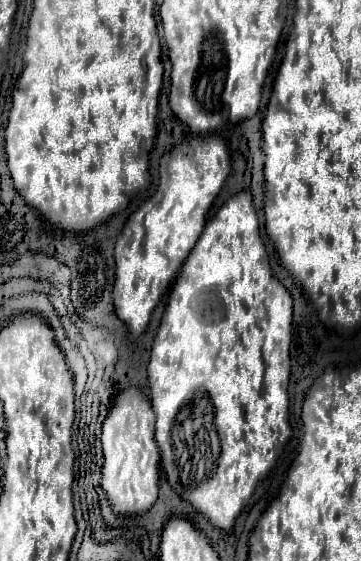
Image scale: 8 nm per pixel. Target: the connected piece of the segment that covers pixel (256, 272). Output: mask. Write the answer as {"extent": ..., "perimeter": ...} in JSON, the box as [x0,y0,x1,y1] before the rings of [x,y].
{"extent":[147,190,291,530],"perimeter":[[[247,190],[237,192],[207,220],[201,240],[187,256],[173,284],[147,366],[149,396],[155,410],[155,440],[163,456],[161,464],[167,482],[221,530],[233,526],[257,482],[275,466],[277,456],[291,438],[287,396],[291,310],[291,294],[273,274],[259,236],[253,194]]]}

